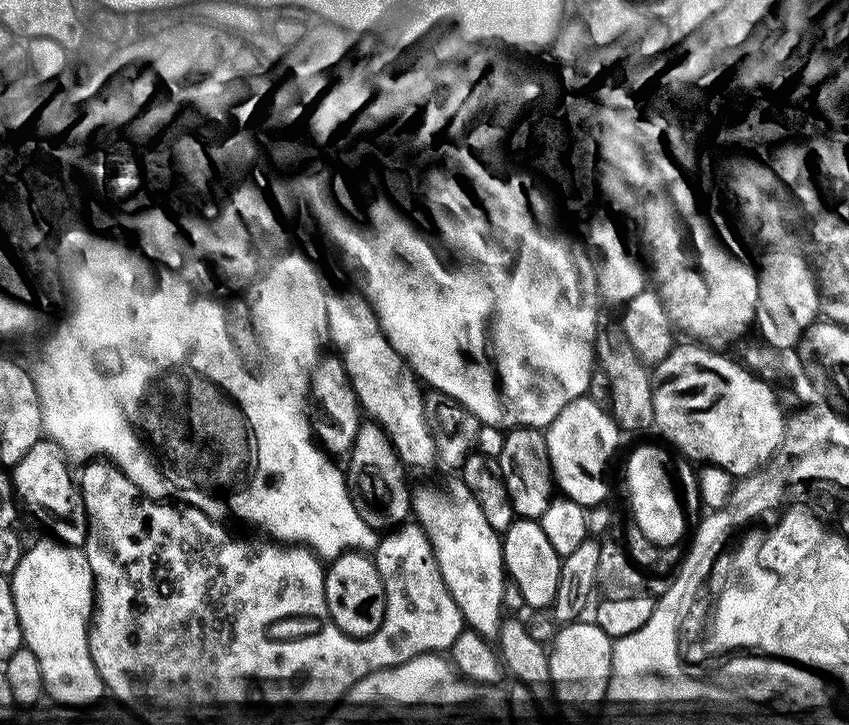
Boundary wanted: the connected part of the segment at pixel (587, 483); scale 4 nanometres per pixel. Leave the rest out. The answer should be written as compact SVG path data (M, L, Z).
M596 400L570 402L544 432L555 487L583 509L603 505L608 499L608 467L616 456L622 429L613 413Z

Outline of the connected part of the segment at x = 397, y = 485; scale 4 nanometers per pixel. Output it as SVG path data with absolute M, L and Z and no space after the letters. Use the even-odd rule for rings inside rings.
M375 422L361 423L352 443L352 451L347 453L347 460L346 476L358 501L362 519L377 530L383 529L383 524L399 526L405 523L412 511L412 492L404 477L406 466L401 462L387 432Z

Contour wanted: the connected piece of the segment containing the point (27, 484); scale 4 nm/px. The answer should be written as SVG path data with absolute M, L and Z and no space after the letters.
M43 438L11 469L12 484L23 511L25 508L48 531L45 533L49 537L71 548L83 549L88 540L88 511L71 466L64 448L56 440Z

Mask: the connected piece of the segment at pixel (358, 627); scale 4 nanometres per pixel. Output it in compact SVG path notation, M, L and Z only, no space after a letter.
M360 550L340 553L324 573L324 601L328 617L347 636L363 638L374 634L384 617L384 587L375 559Z

